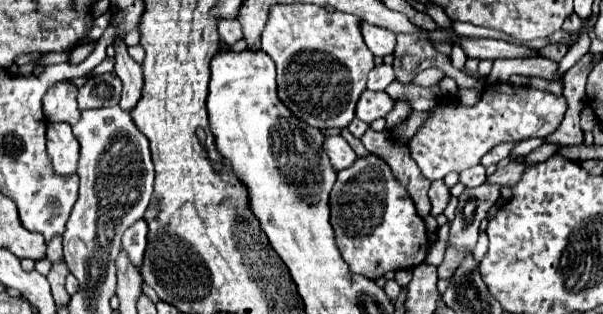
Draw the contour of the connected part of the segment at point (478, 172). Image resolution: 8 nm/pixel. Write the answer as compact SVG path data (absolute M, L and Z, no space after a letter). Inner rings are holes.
M479 163L475 167L469 167L461 173L461 183L465 187L479 187L485 183L485 167Z

